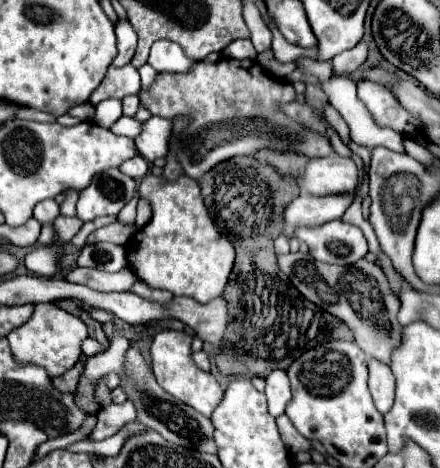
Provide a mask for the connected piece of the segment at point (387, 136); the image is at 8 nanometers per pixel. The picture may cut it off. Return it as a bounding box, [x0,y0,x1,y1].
[319,74,405,154]

